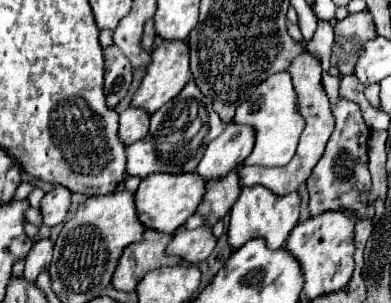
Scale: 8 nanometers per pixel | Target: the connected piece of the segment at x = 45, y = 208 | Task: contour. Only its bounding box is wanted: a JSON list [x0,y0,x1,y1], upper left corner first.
[40,186,72,226]

